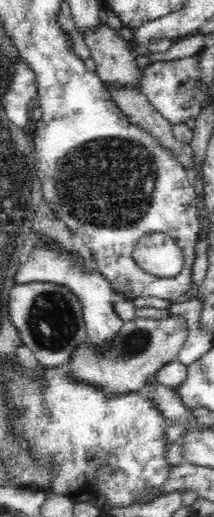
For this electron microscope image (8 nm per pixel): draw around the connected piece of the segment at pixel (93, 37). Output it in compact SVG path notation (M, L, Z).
M105 22L84 37L96 65L95 72L105 86L140 90L144 74L136 65L137 54L128 41Z

